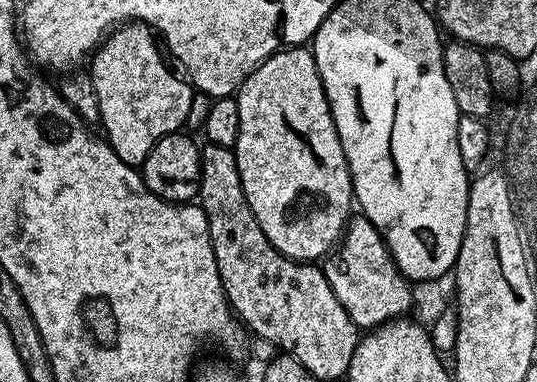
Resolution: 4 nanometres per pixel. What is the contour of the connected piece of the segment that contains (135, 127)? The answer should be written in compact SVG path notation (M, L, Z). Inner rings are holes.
M126 23L112 30L91 57L100 128L105 128L104 136L115 155L134 167L143 165L157 141L184 126L195 95L188 80L177 78L165 66L157 45L158 38L148 25Z

